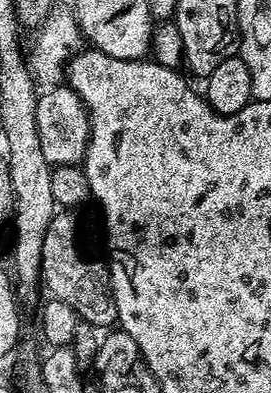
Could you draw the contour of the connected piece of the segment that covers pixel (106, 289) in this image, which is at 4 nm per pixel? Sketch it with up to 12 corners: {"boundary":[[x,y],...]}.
{"boundary":[[54,213],[43,236],[49,298],[94,328],[117,309],[106,263],[77,243],[72,213]]}

